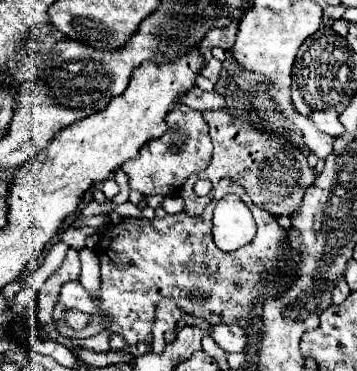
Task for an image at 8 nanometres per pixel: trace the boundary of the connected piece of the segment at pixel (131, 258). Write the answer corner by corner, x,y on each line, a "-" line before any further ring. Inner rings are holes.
222,179
214,189
214,197
202,215
166,215
152,221
124,217
120,223
112,223
100,235
96,245
102,269
102,287
92,297
78,281
70,281
62,287
60,299
54,307
54,323
62,337
86,339
102,331
104,327
112,333
120,333
128,345
146,343
152,345
152,325
156,315
156,303
160,299
172,299
184,313
198,315
210,323
236,323
240,327
250,325
250,313
258,299
276,293
272,283
284,279
292,269
292,251
288,251
288,231
278,223
276,217
258,209
244,187
232,179
-
236,193
258,219
258,233
254,241
236,251
220,251
212,237
212,211
216,203
226,195
-
192,291
204,291
206,299
192,299
-
66,309
78,309
90,315
90,323
74,331
64,325
62,313

